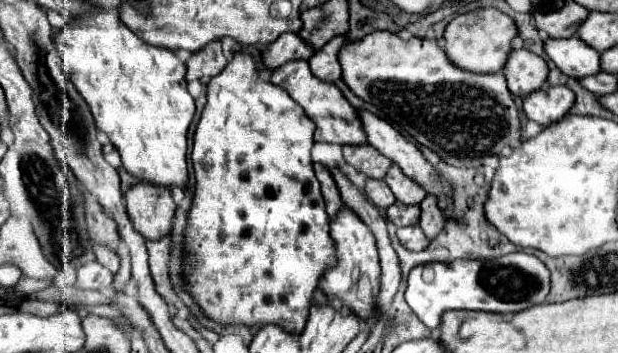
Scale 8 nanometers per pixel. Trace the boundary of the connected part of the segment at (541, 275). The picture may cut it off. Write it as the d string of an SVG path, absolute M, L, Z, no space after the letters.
M515 251L499 259L457 259L451 263L419 265L409 273L409 285L405 289L405 301L411 311L439 337L441 319L445 311L469 309L469 311L493 311L493 313L517 313L533 305L547 301L551 291L551 273L547 265L535 255Z

